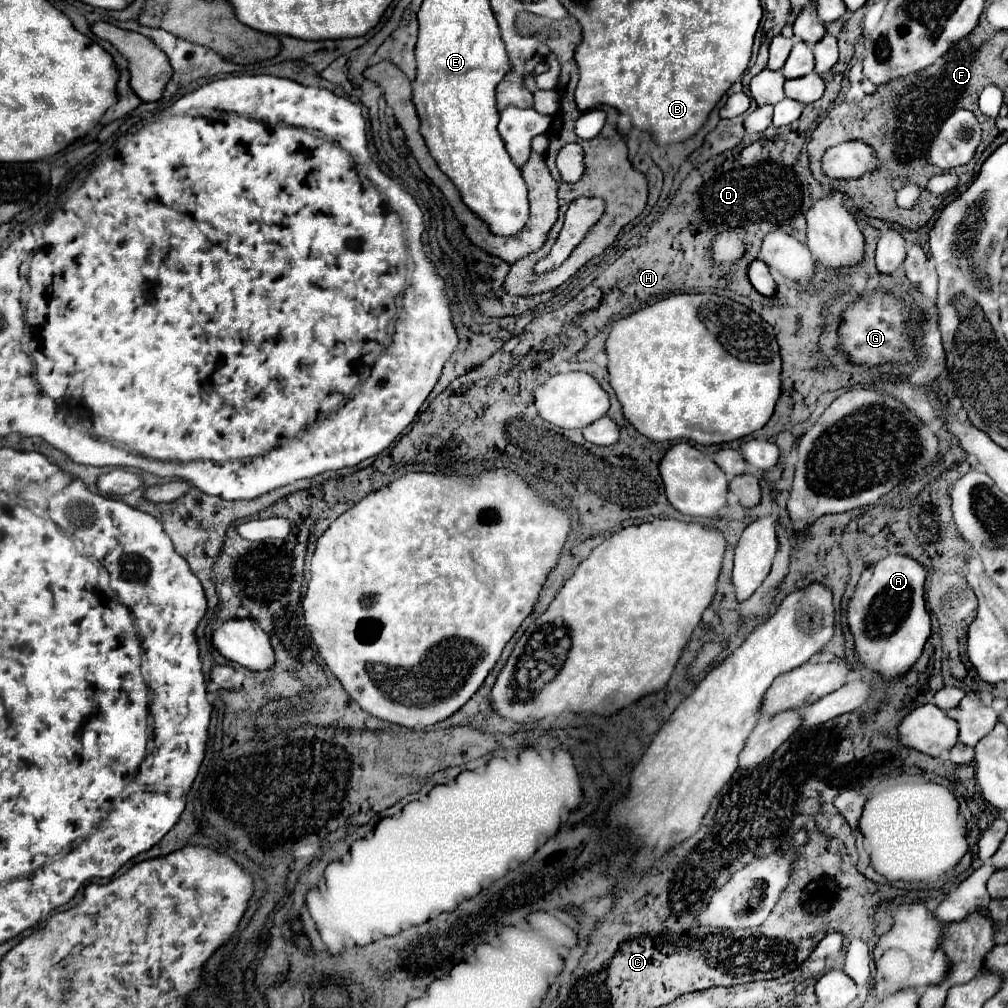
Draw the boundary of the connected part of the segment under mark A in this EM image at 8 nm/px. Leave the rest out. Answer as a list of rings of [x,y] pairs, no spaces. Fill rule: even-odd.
[[[889,554],[875,566],[865,568],[847,608],[847,624],[855,638],[857,656],[885,678],[905,674],[931,634],[931,620],[925,608],[927,570],[911,556]]]

